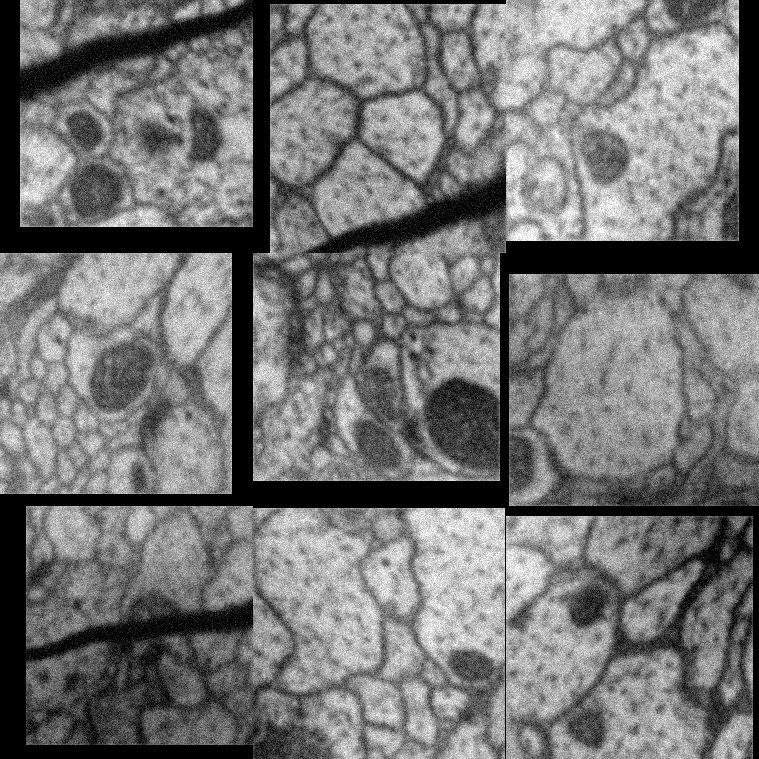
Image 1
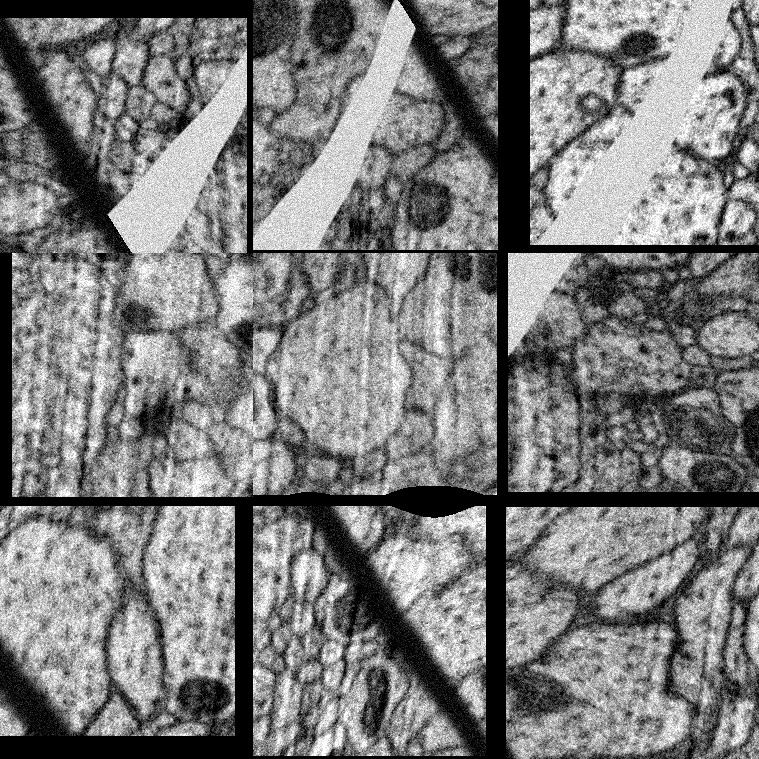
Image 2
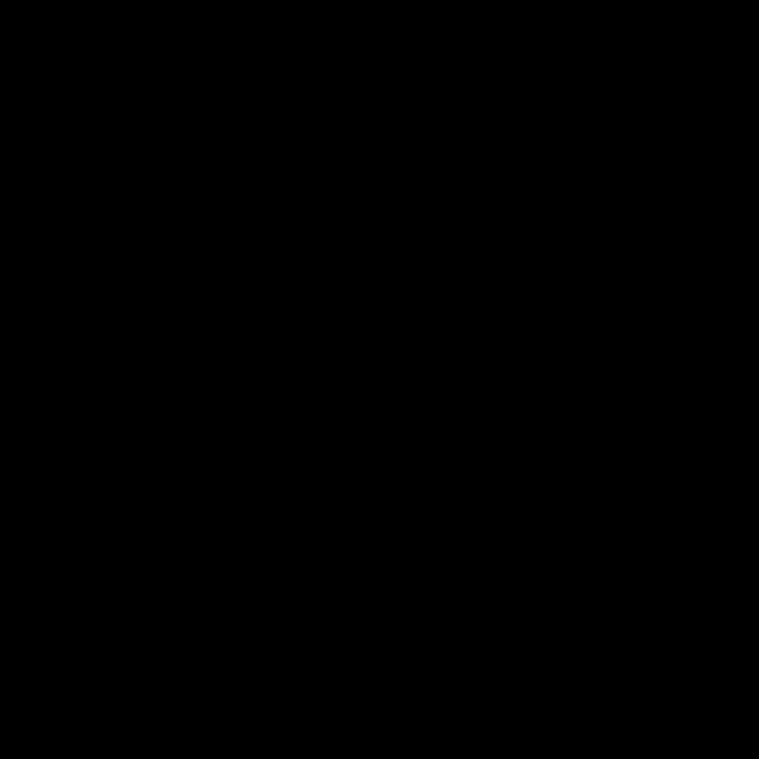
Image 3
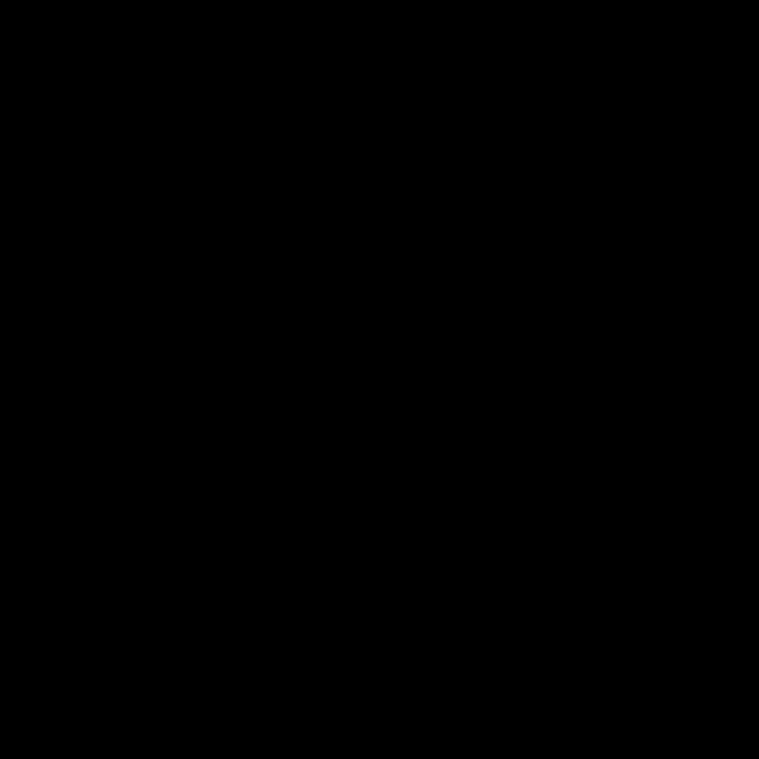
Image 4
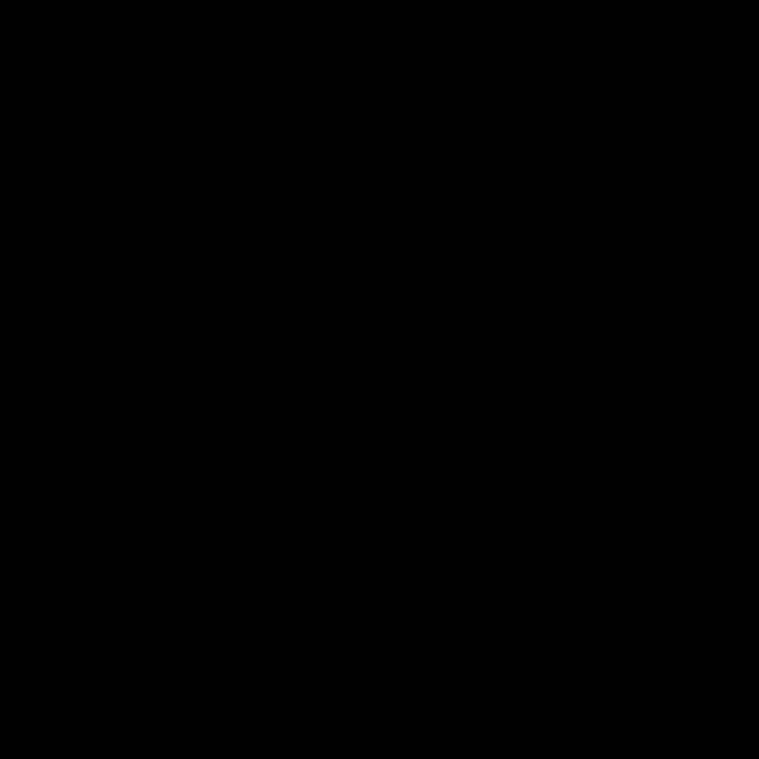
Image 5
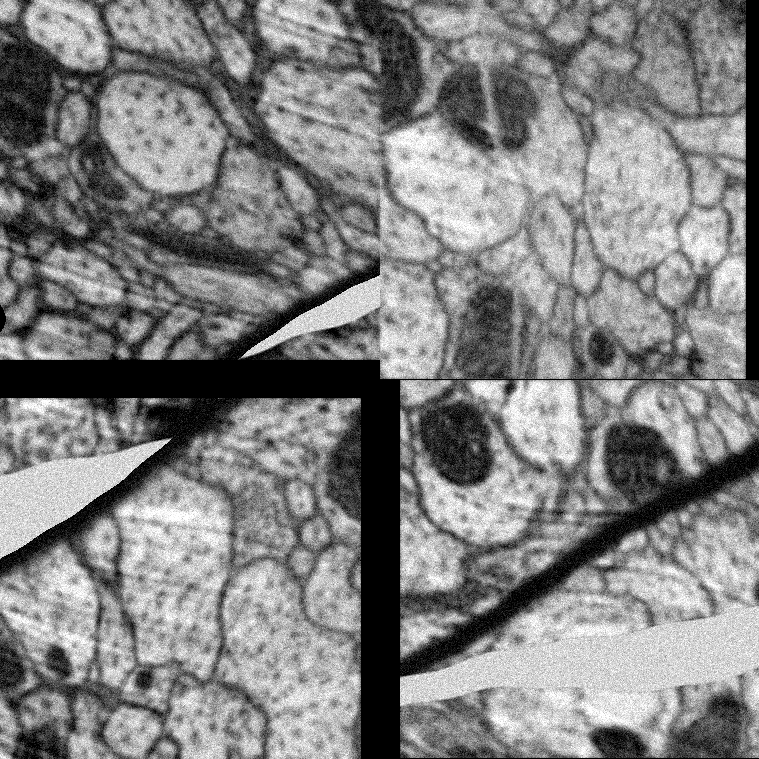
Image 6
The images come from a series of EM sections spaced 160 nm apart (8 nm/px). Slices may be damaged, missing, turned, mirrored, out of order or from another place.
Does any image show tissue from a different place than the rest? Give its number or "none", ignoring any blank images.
none

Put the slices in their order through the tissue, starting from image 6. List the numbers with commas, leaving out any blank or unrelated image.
6, 1, 2

